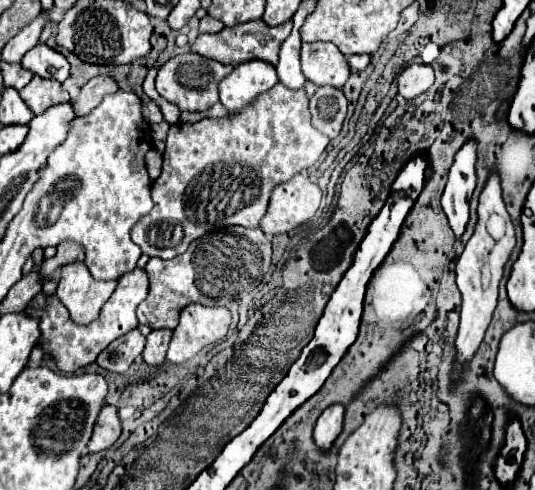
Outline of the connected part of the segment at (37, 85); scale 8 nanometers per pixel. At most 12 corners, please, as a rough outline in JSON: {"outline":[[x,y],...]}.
{"outline":[[34,77],[20,97],[34,115],[70,101],[56,79]]}

